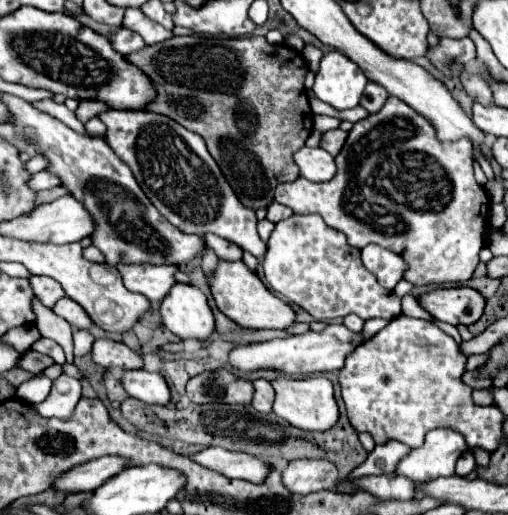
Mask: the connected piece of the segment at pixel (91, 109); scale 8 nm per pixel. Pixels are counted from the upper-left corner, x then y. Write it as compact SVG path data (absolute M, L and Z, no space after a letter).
M82 101L80 107L76 109L76 117L78 117L82 123L86 123L86 121L92 119L94 115L98 115L100 111L104 113L104 111L108 111L108 109L112 109L112 107L110 107L110 105L104 105L102 101Z

